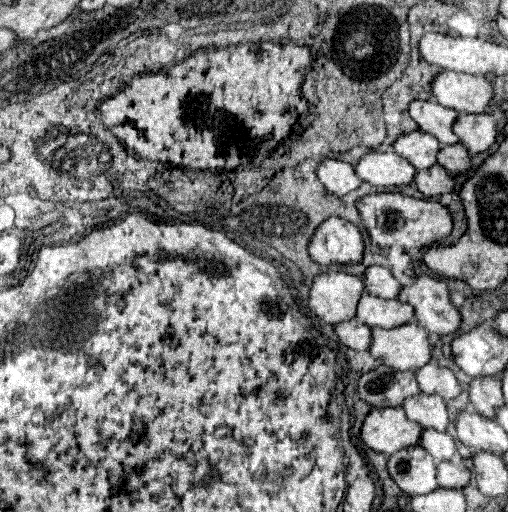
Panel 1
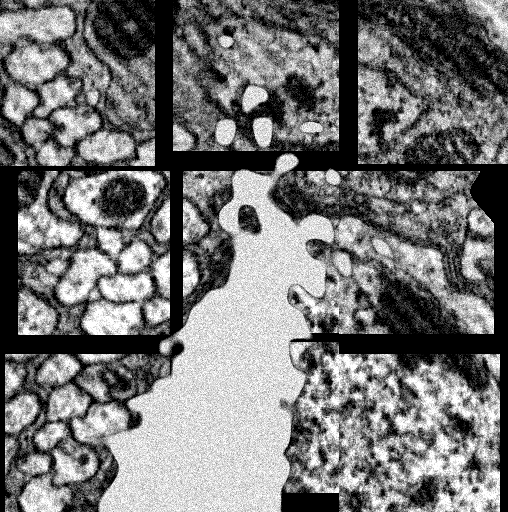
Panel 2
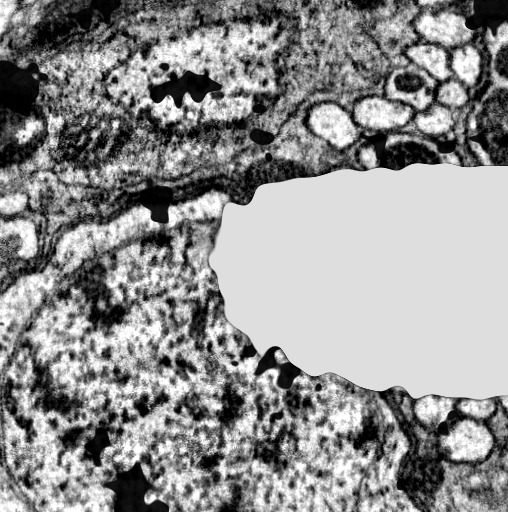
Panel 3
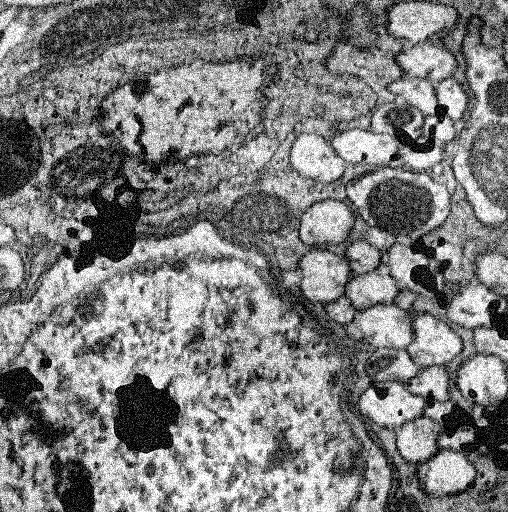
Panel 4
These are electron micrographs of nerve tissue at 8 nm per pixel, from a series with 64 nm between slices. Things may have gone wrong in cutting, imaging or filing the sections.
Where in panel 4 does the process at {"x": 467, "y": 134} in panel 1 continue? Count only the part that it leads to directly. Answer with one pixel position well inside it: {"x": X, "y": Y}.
{"x": 453, "y": 99}

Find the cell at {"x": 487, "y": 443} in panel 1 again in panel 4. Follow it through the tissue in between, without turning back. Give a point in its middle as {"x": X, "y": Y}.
{"x": 483, "y": 379}

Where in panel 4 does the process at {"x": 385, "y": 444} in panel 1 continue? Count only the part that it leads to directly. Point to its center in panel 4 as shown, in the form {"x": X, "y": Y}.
{"x": 389, "y": 405}

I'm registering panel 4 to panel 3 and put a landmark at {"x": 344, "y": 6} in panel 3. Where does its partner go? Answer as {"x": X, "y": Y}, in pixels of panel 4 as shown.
{"x": 337, "y": 41}

